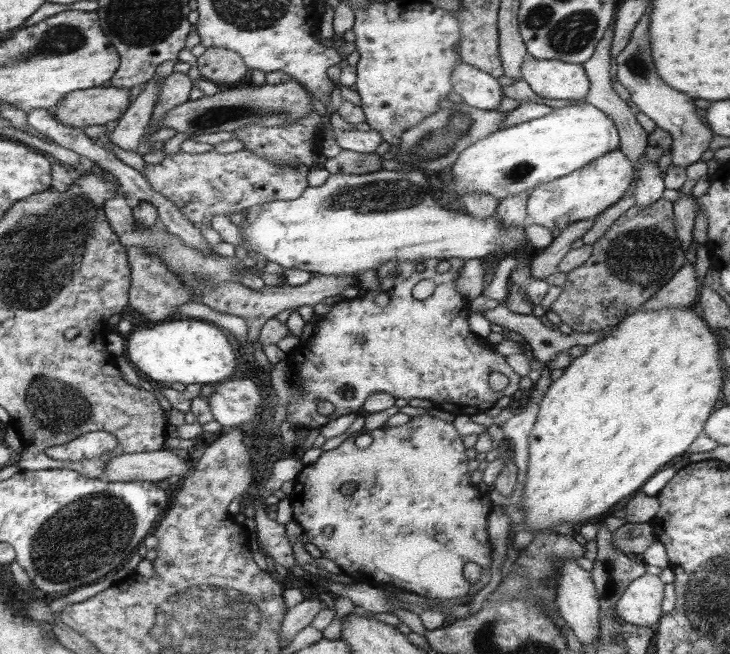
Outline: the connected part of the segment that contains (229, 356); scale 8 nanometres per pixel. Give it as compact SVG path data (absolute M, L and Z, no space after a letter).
M171 320L153 326L143 326L129 332L125 338L127 362L155 386L173 382L181 384L221 384L237 374L233 346L215 324L203 320Z

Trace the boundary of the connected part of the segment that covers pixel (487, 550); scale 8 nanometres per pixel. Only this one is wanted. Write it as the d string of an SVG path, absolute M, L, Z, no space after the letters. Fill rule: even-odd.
M427 414L413 416L409 422L395 428L379 428L365 434L371 436L369 448L357 448L353 442L359 434L353 434L339 444L337 450L327 450L313 464L303 466L293 480L293 492L289 494L293 522L297 522L303 528L303 536L319 548L321 558L335 562L355 584L391 584L401 592L419 594L427 600L455 600L455 604L469 604L473 596L487 586L489 566L493 564L491 546L487 544L485 534L491 502L481 486L469 482L469 460L465 456L467 448L463 438L455 432L453 424ZM325 528L331 528L329 536L323 536ZM467 562L475 562L483 568L481 578L473 584L461 576L461 568Z

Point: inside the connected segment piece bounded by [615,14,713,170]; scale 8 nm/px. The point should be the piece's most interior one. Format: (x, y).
(669, 109)

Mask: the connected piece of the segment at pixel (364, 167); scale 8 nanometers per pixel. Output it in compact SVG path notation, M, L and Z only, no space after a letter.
M341 150L335 158L327 158L323 164L323 170L329 174L371 174L371 172L381 172L381 162L383 158L377 152L351 152L351 150Z

